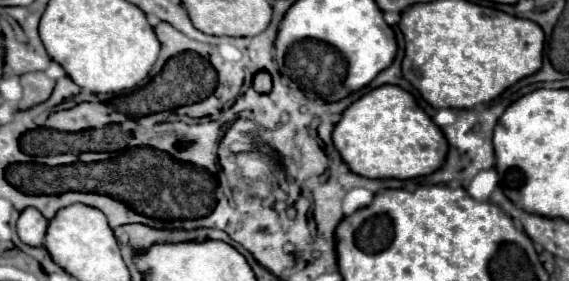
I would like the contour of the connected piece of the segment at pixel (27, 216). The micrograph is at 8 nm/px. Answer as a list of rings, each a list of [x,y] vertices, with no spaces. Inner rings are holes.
[[[26,208],[18,218],[18,236],[28,246],[44,246],[48,230],[48,220],[36,212],[36,208]]]

